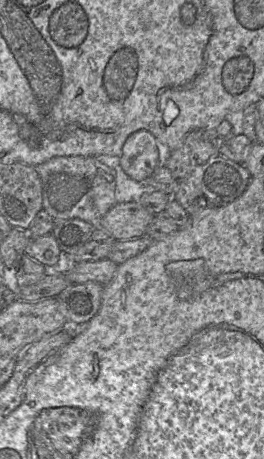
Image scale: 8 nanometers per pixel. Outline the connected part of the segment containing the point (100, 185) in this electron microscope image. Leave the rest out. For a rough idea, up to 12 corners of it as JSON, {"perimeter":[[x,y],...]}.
{"perimeter":[[96,157],[35,166],[53,219],[102,228],[115,171]]}

